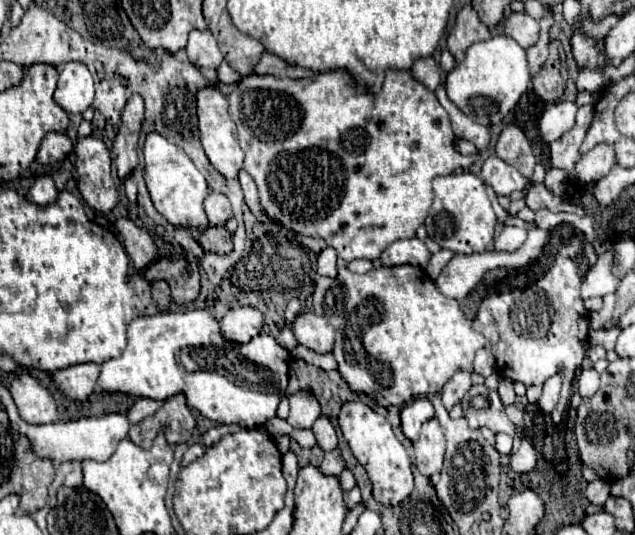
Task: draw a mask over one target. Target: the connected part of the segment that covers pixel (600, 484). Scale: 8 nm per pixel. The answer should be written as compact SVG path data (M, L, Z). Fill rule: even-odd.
M597 478L597 480L593 480L593 482L589 482L589 486L587 486L587 490L585 490L585 496L589 498L589 502L591 504L605 504L605 500L609 498L609 482L607 480L601 480L601 478Z

